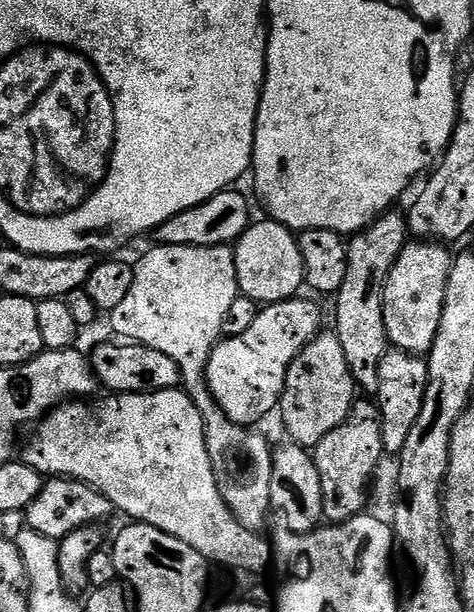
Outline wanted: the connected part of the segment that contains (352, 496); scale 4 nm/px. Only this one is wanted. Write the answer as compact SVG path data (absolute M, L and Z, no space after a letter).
M368 399L357 400L350 415L314 450L318 475L322 479L324 496L324 516L329 522L339 523L352 517L359 517L365 512L364 504L368 501L368 480L376 473L380 457L385 456L382 443L382 423L380 411Z

